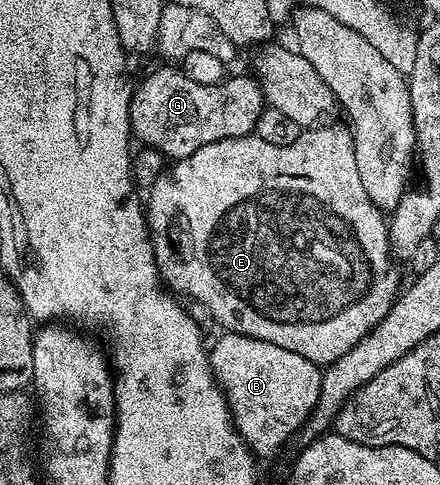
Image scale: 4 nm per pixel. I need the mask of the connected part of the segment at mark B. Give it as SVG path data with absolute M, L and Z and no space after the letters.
M228 332L220 336L209 350L209 363L225 393L241 441L249 445L258 459L264 460L279 453L289 437L304 427L319 400L322 367L299 356L299 352L287 352L287 348L267 340Z

